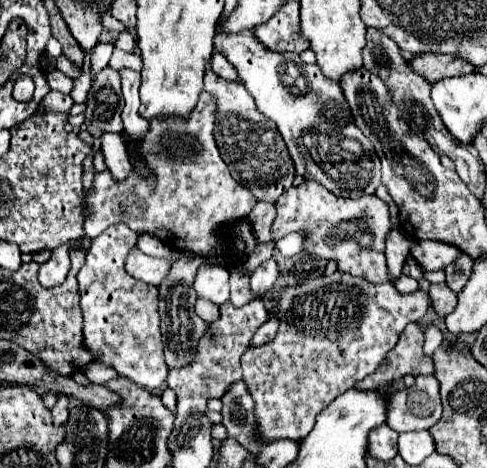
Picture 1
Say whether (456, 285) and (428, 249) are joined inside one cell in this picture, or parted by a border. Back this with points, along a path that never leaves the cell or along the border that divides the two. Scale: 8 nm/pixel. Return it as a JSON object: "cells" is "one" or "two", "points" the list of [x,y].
{"cells":"two","points":[[445,271],[445,268],[449,266],[451,262],[454,262],[457,258],[459,258],[459,256],[461,256],[462,253]]}

